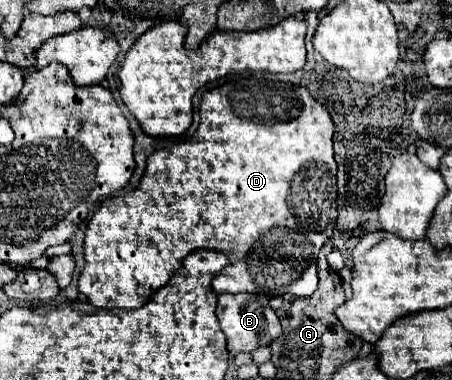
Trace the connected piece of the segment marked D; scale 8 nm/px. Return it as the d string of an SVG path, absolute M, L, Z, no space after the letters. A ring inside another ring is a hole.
M244 74L240 78L234 78L226 82L224 86L218 86L214 90L208 90L202 96L200 104L200 126L194 134L186 136L184 140L156 150L154 154L148 156L148 166L146 172L138 184L138 188L130 194L124 196L112 196L106 198L92 220L88 222L86 228L86 238L84 238L84 260L86 266L80 274L78 280L78 290L86 296L86 300L96 306L96 308L122 308L122 310L136 310L142 308L154 290L160 290L166 286L168 278L172 272L180 266L182 258L190 254L192 250L198 248L208 248L208 250L220 250L226 256L230 256L230 266L224 266L212 280L212 290L216 294L224 292L254 292L254 294L266 294L266 296L282 296L282 294L294 294L294 296L312 296L316 286L318 286L318 274L316 274L316 256L324 242L332 236L336 218L338 218L338 190L336 190L336 160L334 160L334 150L332 150L332 136L334 136L334 122L330 112L316 102L306 88L302 88L298 82L292 82L290 76L278 76L278 74ZM300 172L300 186L292 186L294 176Z

